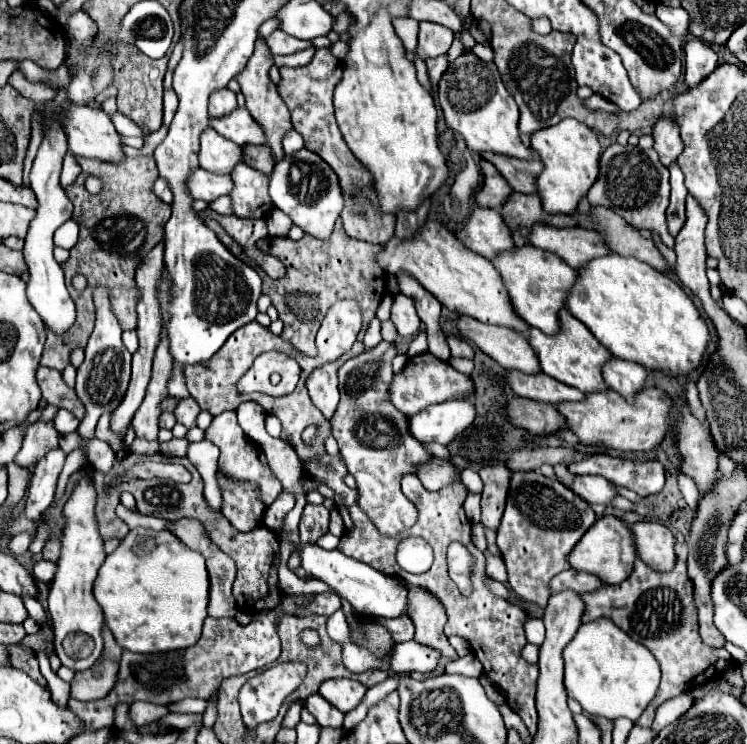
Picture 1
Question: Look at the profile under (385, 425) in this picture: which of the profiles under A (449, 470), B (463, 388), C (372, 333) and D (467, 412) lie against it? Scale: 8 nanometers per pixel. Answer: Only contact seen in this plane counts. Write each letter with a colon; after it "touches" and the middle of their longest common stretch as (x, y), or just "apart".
A: touches (421, 463)
B: touches (392, 403)
C: touches (373, 347)
D: touches (410, 434)

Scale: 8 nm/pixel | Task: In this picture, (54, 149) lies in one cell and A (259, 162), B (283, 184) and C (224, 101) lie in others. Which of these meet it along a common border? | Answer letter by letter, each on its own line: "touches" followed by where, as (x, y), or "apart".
A: apart
B: apart
C: apart

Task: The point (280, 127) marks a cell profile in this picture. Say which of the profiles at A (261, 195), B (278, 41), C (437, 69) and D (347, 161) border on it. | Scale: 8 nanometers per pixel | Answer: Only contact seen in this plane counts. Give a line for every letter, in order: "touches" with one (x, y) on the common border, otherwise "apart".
A: apart
B: touches (268, 47)
C: apart
D: touches (283, 101)

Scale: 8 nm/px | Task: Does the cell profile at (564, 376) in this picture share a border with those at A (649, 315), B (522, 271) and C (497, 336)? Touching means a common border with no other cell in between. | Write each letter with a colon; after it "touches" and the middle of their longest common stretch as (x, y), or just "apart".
A: touches (589, 330)
B: touches (547, 333)
C: touches (533, 351)

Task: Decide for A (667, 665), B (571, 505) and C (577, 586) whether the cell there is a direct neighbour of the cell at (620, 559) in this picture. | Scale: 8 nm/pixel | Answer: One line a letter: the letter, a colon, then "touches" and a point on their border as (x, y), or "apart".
A: touches (626, 578)
B: touches (578, 542)
C: touches (588, 573)

